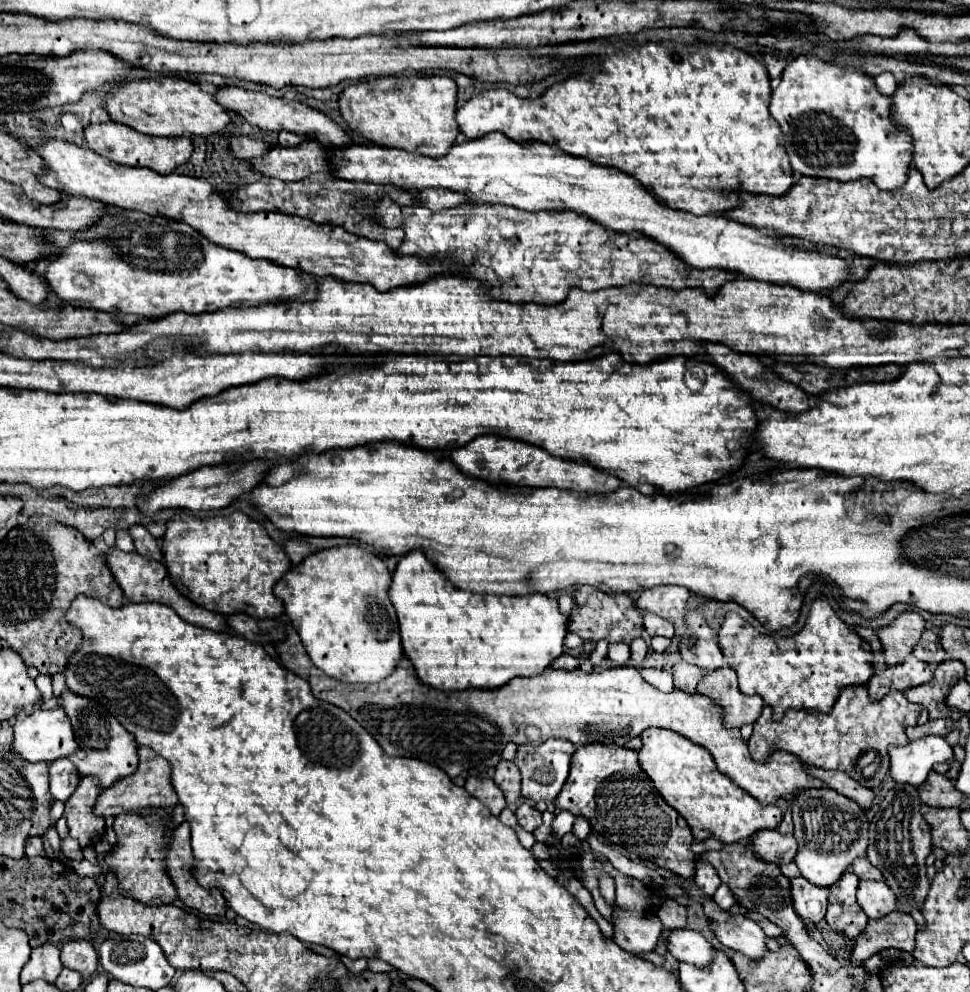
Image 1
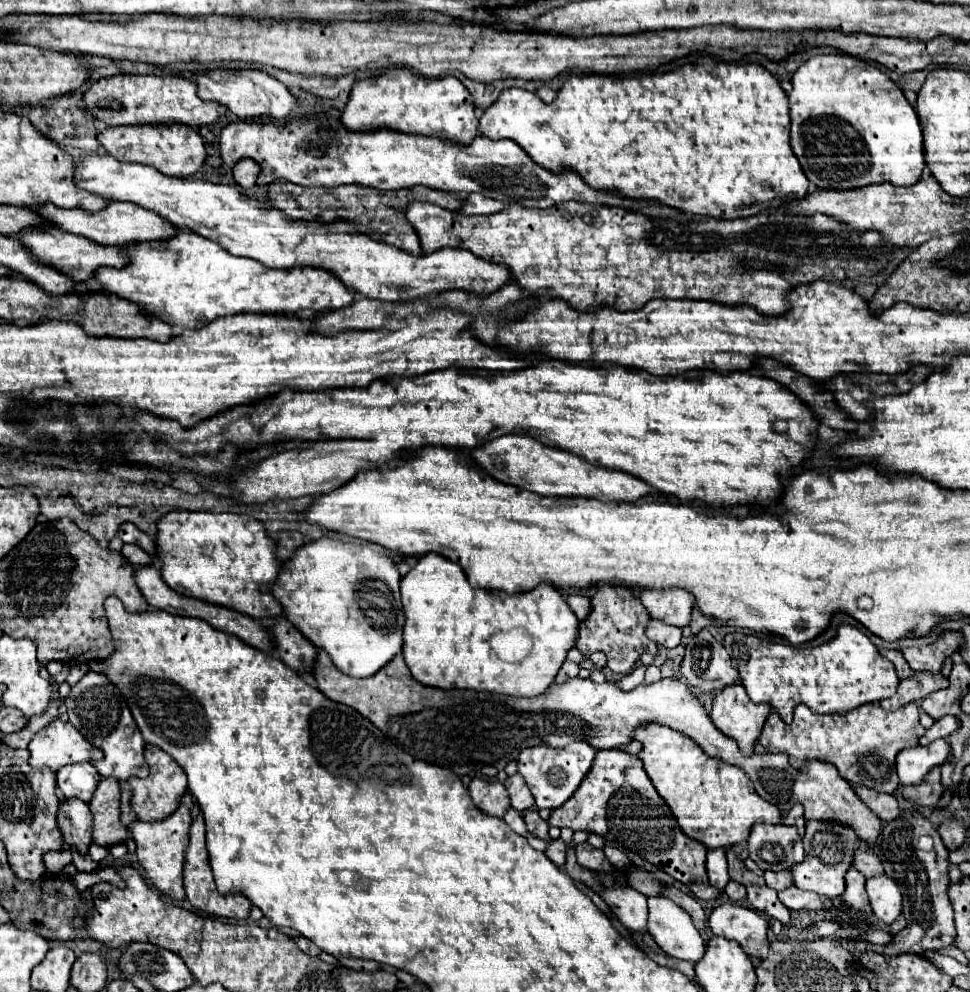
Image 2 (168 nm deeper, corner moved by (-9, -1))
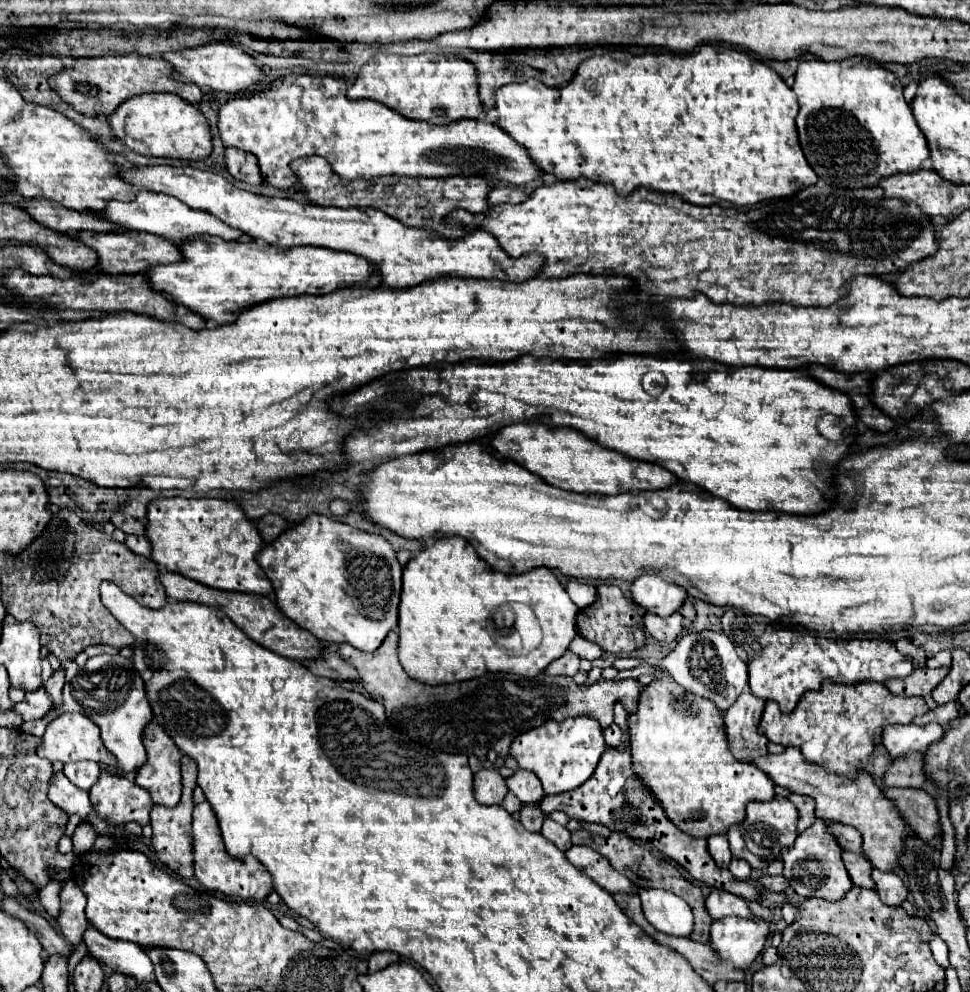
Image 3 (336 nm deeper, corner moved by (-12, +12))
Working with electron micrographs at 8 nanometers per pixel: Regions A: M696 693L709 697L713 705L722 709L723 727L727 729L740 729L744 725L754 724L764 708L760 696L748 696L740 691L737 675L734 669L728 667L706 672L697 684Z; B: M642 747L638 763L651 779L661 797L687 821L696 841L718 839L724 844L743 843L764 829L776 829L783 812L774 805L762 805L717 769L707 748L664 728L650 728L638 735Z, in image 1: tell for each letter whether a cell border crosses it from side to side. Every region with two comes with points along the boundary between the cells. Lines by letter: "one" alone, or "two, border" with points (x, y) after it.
A: one
B: one

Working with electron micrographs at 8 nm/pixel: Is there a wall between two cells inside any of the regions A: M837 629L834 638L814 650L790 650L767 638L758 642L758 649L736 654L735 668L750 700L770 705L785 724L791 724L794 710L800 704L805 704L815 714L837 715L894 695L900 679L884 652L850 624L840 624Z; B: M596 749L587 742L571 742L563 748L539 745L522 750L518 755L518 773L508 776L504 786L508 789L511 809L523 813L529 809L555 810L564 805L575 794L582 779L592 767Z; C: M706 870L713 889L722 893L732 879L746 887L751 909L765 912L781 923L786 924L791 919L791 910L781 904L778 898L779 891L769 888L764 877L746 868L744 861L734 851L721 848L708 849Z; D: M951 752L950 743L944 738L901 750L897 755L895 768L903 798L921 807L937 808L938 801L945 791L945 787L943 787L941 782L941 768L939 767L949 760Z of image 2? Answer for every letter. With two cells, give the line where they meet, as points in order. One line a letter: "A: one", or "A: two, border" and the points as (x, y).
A: one
B: two, border (518, 773), (523, 777), (525, 784), (530, 790), (535, 807)
C: two, border (727, 850), (725, 854), (726, 867), (731, 878)
D: two, border (938, 767), (935, 766), (916, 785), (900, 785)

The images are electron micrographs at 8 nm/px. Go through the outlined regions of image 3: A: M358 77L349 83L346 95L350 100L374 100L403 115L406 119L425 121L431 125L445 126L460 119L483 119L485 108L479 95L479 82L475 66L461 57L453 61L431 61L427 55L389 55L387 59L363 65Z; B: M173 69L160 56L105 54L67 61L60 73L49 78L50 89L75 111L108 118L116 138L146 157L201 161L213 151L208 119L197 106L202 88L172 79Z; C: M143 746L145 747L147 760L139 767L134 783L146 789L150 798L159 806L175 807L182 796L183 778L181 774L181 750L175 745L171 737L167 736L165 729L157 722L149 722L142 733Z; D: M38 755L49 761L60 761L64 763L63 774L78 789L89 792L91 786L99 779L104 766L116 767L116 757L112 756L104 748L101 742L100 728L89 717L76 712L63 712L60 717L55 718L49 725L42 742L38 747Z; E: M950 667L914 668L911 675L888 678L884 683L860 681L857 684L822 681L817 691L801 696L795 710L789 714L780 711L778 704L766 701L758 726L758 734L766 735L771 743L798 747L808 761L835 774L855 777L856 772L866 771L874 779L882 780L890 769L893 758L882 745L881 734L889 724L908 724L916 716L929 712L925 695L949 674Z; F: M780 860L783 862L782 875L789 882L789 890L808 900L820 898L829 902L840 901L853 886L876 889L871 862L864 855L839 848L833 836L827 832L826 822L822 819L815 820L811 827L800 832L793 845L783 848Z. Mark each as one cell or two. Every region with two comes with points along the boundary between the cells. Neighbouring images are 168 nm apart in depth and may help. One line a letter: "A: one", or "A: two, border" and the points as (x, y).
A: one
B: two, border (196, 105), (173, 92), (143, 93), (125, 100), (107, 117)
C: one
D: two, border (64, 764), (70, 761), (86, 759), (92, 760), (102, 767)
E: two, border (884, 683), (884, 686), (895, 694), (922, 697)
F: two, border (842, 850), (842, 863), (853, 885)

